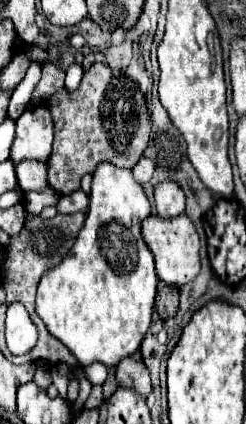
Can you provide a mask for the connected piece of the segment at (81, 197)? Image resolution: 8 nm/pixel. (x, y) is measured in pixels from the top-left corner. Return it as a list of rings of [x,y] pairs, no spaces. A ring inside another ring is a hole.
[[[75,190],[73,194],[61,196],[57,202],[57,212],[59,214],[75,214],[75,212],[87,212],[89,206],[89,196],[83,190]]]

